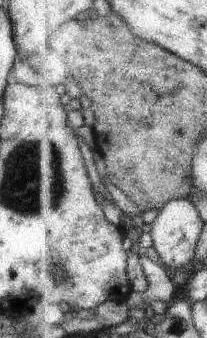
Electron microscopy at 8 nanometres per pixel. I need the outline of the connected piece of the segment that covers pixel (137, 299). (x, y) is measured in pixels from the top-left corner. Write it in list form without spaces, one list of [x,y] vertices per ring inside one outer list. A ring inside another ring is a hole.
[[[144,254],[139,257],[139,264],[148,280],[148,286],[143,293],[131,292],[125,299],[128,307],[143,307],[147,311],[153,301],[169,303],[178,294],[169,270],[159,263],[151,261]]]

